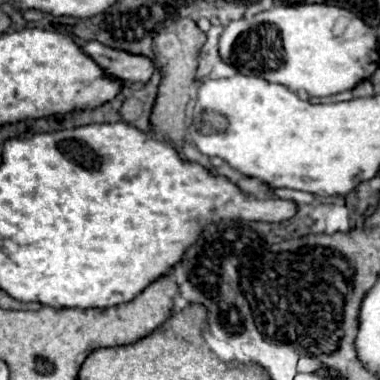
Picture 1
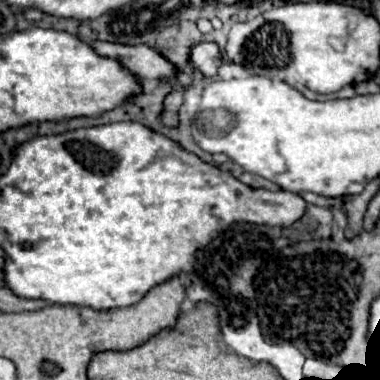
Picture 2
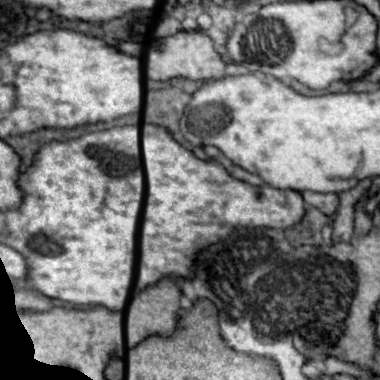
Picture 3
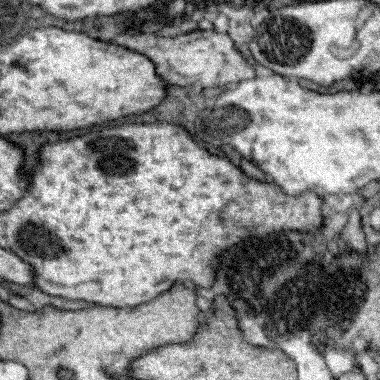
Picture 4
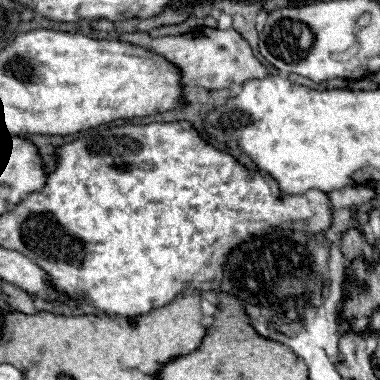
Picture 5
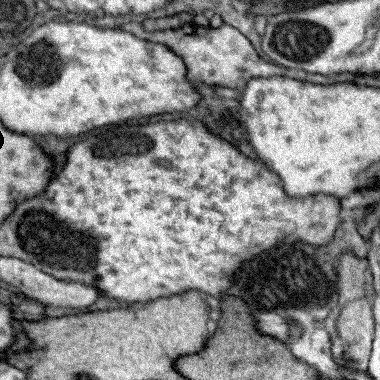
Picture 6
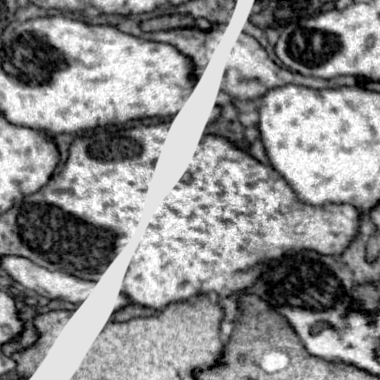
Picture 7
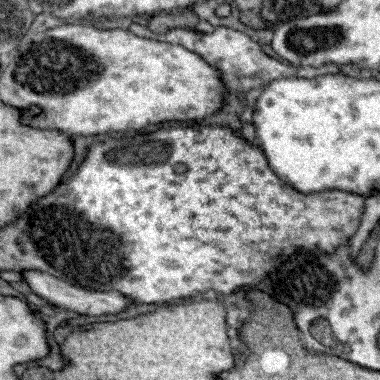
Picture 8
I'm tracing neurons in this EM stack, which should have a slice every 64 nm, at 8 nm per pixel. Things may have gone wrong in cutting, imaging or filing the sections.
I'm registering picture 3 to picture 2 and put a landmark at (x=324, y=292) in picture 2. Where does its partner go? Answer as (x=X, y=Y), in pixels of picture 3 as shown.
(x=315, y=291)

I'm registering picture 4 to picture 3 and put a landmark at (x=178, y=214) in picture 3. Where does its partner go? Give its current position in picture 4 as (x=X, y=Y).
(x=188, y=216)

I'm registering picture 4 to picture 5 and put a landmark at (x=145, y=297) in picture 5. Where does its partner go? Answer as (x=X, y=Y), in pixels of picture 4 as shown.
(x=143, y=288)

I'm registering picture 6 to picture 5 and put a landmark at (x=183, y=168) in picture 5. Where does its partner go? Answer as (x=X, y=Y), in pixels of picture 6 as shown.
(x=187, y=165)

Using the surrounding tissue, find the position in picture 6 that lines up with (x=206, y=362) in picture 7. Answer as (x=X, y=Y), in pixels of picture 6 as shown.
(x=201, y=357)

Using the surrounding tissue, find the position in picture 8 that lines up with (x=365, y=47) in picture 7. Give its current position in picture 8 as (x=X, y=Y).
(x=357, y=39)

